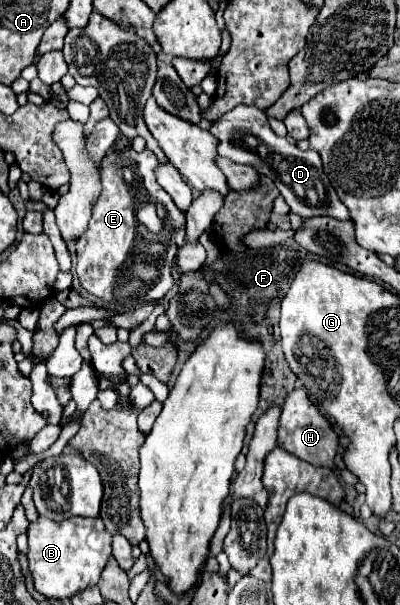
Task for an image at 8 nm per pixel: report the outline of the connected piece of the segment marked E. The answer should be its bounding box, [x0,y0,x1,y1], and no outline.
[77,147,187,309]

